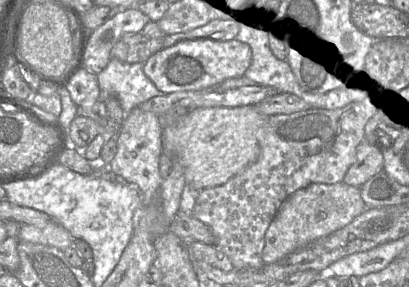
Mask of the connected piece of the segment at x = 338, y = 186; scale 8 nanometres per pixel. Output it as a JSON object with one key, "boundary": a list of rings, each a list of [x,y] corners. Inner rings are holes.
{"boundary":[[[338,182],[311,183],[290,194],[280,205],[265,234],[264,263],[279,261],[306,244],[327,236],[352,222],[367,208],[358,186]]]}

